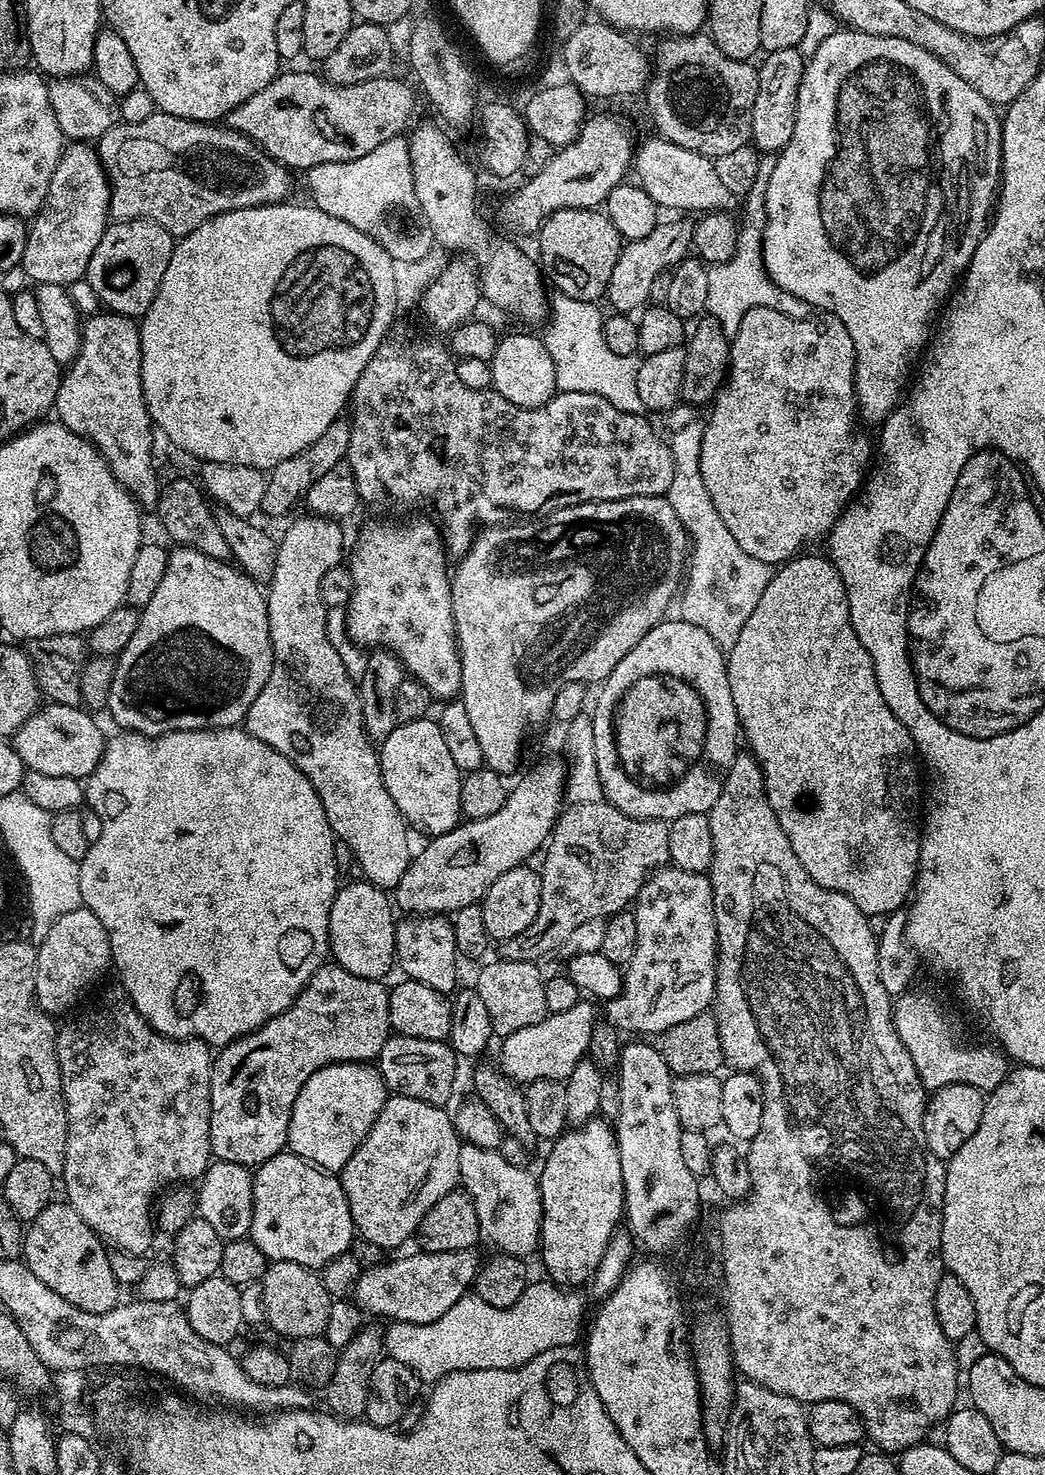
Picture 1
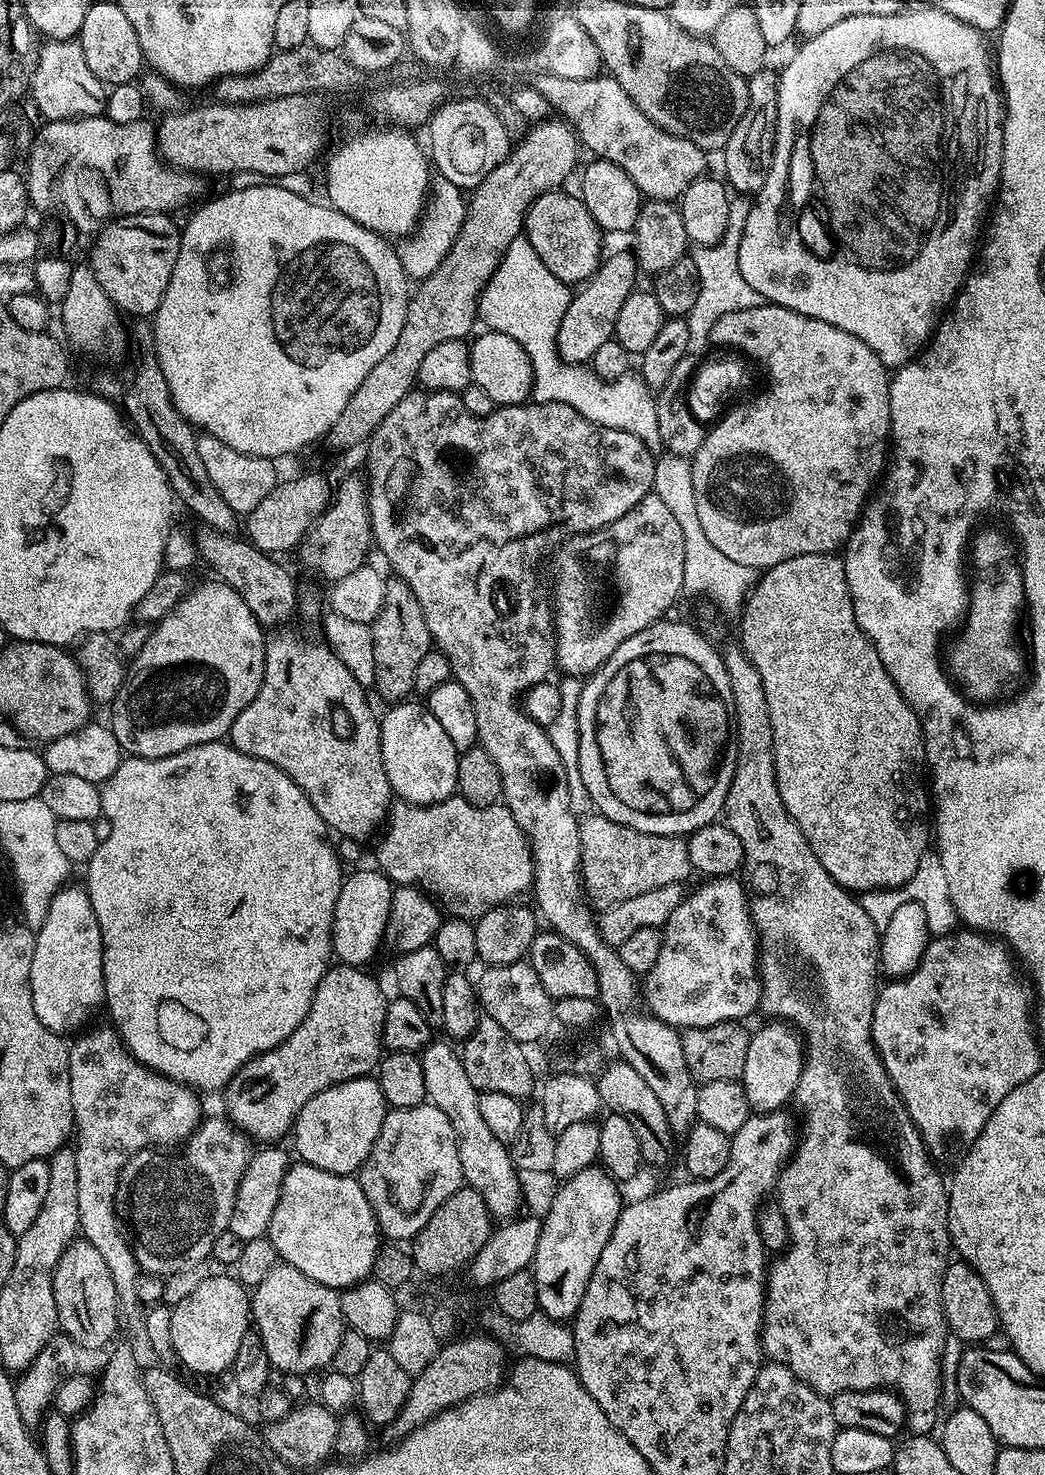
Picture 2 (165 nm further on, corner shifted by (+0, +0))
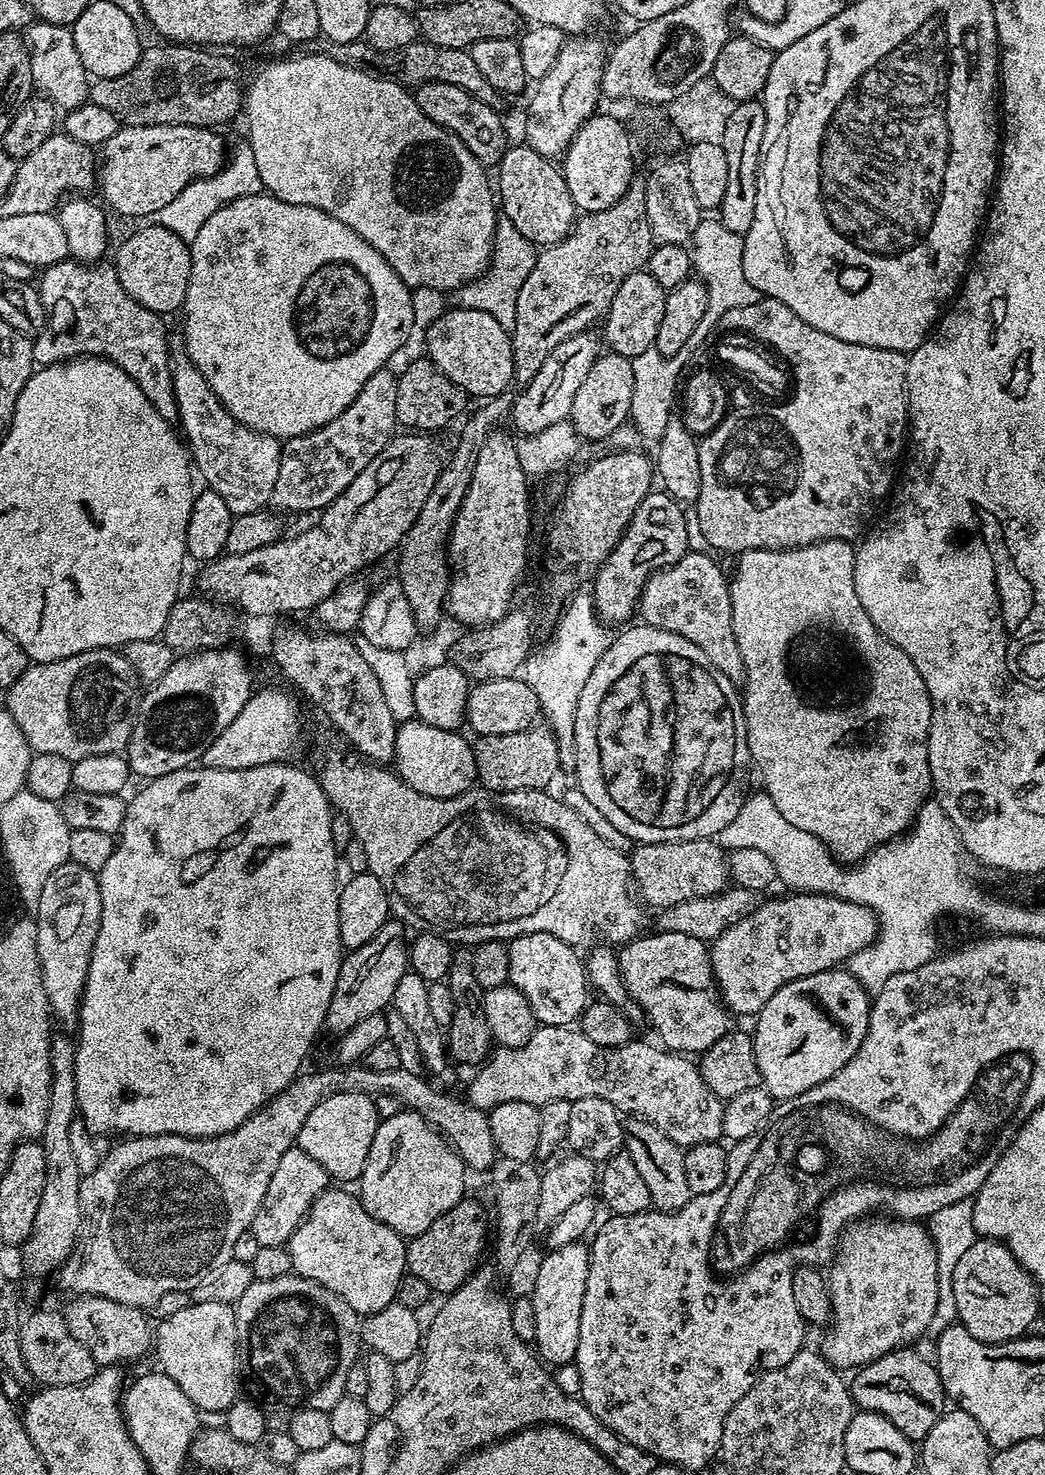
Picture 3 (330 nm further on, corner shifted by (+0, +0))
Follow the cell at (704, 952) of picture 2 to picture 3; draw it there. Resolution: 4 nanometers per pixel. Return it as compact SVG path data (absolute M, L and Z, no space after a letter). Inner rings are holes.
M788 894L785 900L757 903L754 911L731 924L710 944L712 973L716 975L716 986L722 993L724 1006L729 1013L755 1017L782 986L803 976L833 971L858 950L870 947L876 940L877 931L876 916L870 909L861 904L851 904L848 900L839 900L836 896Z

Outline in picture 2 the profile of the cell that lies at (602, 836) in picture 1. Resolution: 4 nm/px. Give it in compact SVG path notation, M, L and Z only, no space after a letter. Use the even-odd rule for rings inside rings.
M599 814L589 815L580 825L582 892L597 909L603 910L614 902L638 898L638 894L687 881L687 876L693 872L688 843L681 837L646 834Z

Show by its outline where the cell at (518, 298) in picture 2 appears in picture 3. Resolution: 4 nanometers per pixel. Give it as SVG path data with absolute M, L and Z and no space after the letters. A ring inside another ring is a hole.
M503 218L497 219L496 236L492 239L492 259L489 260L487 269L483 274L477 276L475 280L463 284L461 288L455 289L455 303L462 308L477 308L478 310L482 310L486 314L490 314L490 318L494 318L494 322L498 322L502 327L510 330L514 326L518 290L522 290L522 282L526 282L526 274L530 274L530 270L534 270L534 262L537 255L538 252L534 245L525 236L518 234L514 222Z

